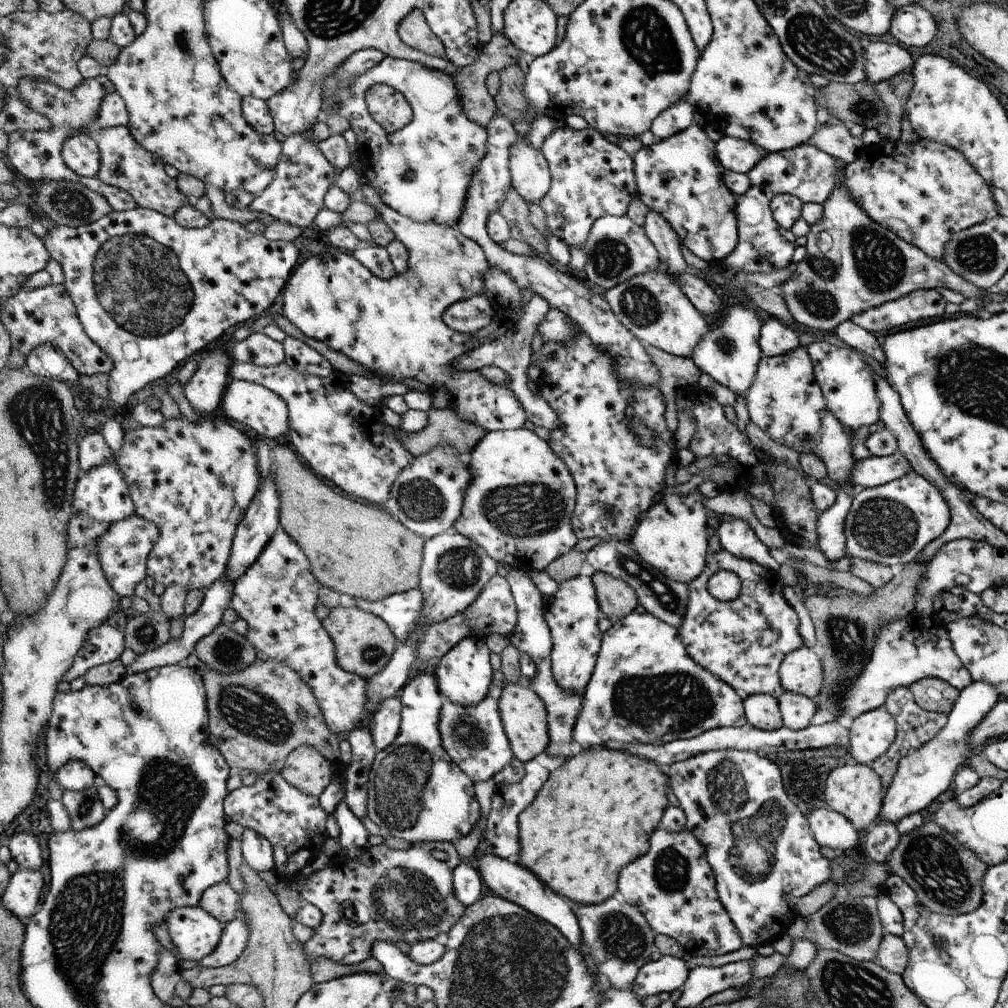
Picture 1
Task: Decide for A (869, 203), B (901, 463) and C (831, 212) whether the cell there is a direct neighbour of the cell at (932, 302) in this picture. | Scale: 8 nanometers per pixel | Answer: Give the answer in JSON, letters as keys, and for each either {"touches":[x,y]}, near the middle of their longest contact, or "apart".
{"A":"apart","B":"apart","C":{"touches":[891,300]}}

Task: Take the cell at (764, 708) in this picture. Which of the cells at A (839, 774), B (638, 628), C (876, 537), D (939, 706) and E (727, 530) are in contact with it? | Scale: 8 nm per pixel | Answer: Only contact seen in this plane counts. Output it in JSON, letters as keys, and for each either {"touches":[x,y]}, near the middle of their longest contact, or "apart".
{"A":"apart","B":{"touches":[744,713]},"C":"apart","D":"apart","E":"apart"}

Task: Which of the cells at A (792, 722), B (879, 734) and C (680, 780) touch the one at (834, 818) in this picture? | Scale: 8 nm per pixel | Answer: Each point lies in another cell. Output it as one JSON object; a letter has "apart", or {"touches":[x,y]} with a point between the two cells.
{"A":"apart","B":"apart","C":{"touches":[813,835]}}

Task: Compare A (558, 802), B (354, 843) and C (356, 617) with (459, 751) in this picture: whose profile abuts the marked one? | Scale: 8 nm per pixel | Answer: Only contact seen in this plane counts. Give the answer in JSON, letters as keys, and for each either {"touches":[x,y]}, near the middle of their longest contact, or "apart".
{"A":"apart","B":"apart","C":"apart"}

